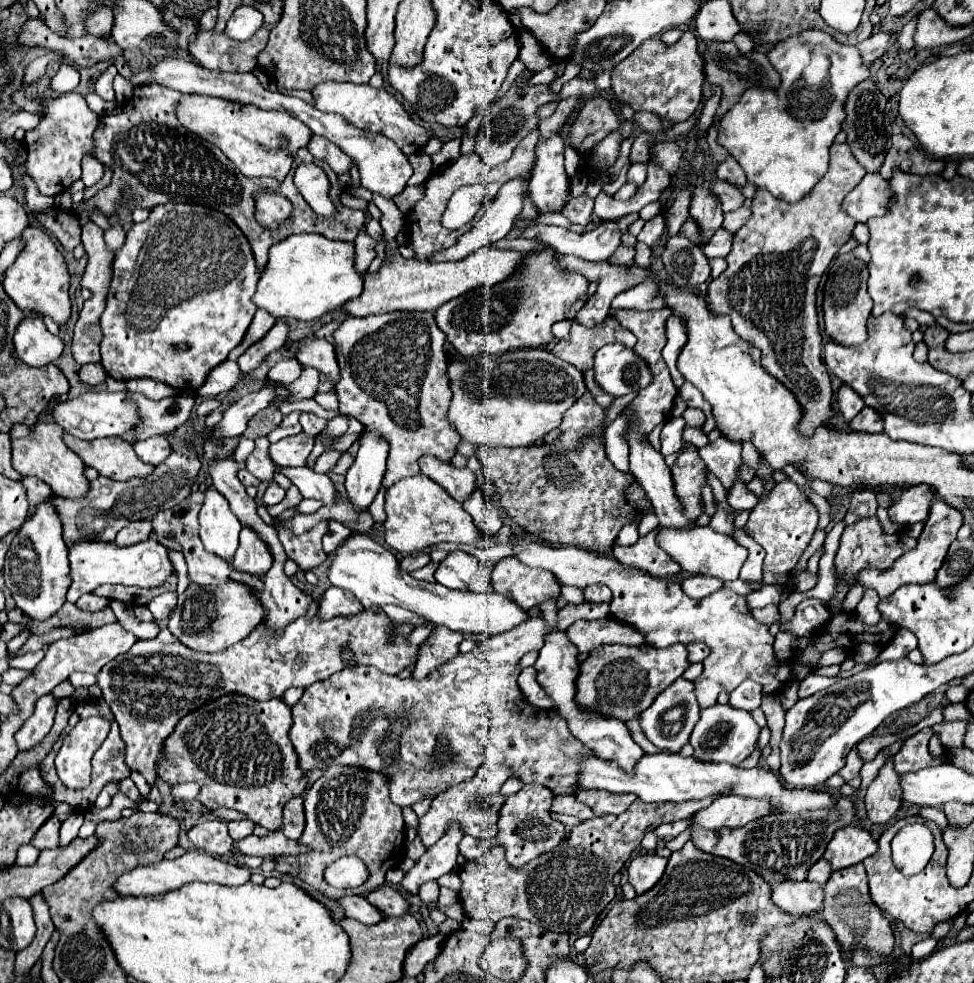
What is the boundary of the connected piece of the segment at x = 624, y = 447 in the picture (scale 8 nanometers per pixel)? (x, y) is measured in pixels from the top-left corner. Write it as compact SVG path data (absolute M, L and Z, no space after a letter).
M615 419L609 423L609 427L605 429L605 453L621 473L629 473L629 445L623 439L623 429L623 419Z

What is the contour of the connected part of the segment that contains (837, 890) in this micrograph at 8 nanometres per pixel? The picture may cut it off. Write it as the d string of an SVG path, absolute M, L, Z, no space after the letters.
M861 863L849 869L835 871L833 877L825 883L823 917L833 927L845 957L851 954L851 947L861 947L877 953L887 953L887 955L893 951L895 937L893 937L891 923L881 913L881 909L873 903L869 895L869 885L867 885L867 873Z

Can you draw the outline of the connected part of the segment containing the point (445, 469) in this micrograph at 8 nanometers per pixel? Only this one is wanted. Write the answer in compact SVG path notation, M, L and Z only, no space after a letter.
M425 457L425 461L421 461L421 471L439 483L457 503L463 503L475 489L475 475L467 467L457 469L451 463L441 463L433 457Z

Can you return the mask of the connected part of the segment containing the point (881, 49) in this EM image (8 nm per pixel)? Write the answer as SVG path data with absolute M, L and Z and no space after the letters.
M875 33L871 35L869 39L861 41L857 47L861 49L861 55L863 55L863 61L867 65L871 65L875 59L879 59L881 55L885 55L889 49L893 49L897 45L897 37L895 33Z

